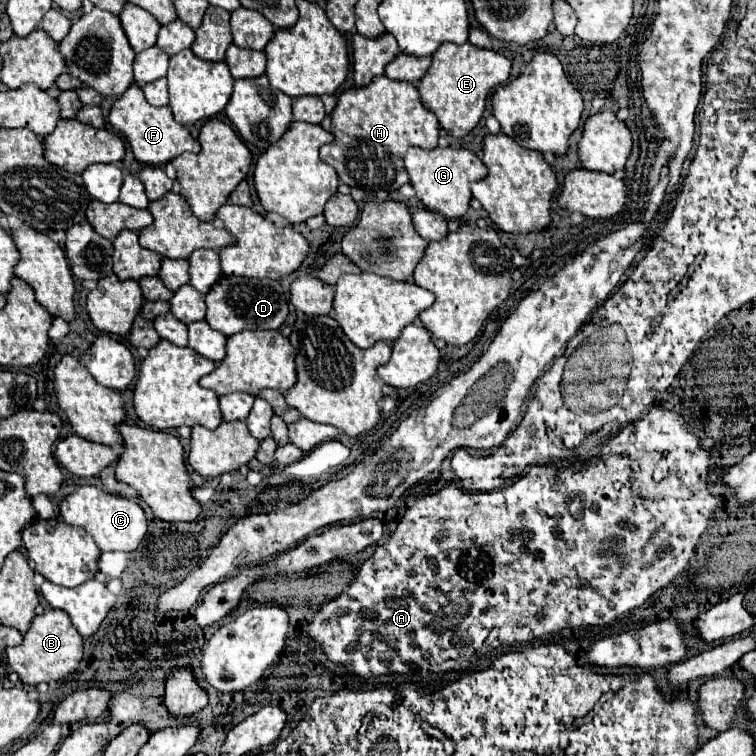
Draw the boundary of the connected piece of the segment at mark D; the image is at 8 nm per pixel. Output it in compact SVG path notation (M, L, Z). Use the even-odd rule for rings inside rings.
M222 277L214 289L206 295L206 323L226 337L244 329L278 329L288 317L288 301L282 285L272 279L248 279L248 277Z

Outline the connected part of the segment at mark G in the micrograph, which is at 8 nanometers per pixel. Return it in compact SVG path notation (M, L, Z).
M412 147L406 157L404 157L404 165L408 169L410 175L410 183L416 189L418 199L436 213L442 213L446 219L462 219L470 207L470 199L472 199L472 191L470 191L470 183L472 181L480 181L488 175L486 165L480 161L478 155L466 151L466 149L418 149Z

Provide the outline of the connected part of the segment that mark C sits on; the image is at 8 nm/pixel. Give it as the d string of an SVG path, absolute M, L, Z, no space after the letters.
M90 485L78 487L74 493L70 493L62 501L60 511L64 523L72 527L82 527L86 533L94 537L96 545L102 551L134 551L146 537L146 529L148 529L146 515L144 509L134 499L124 499Z

